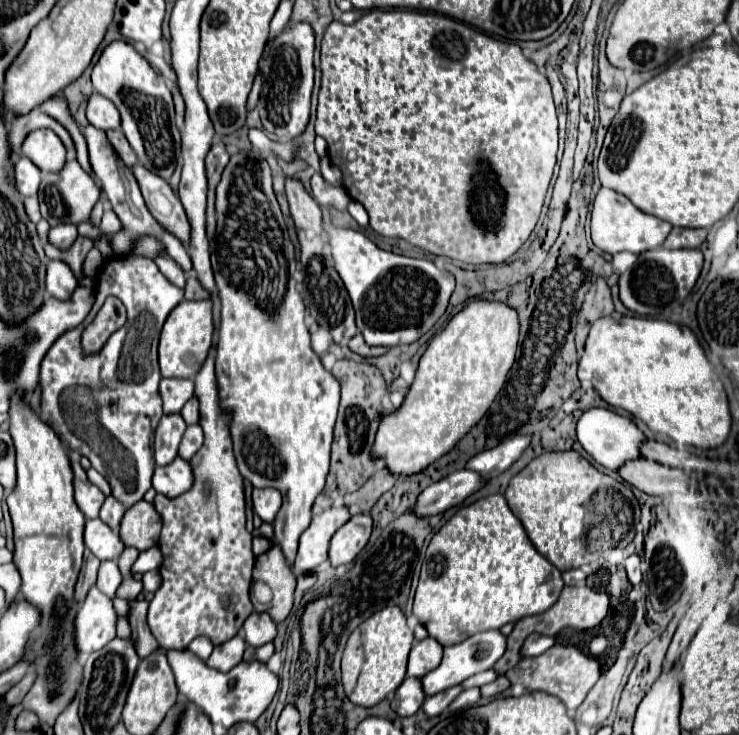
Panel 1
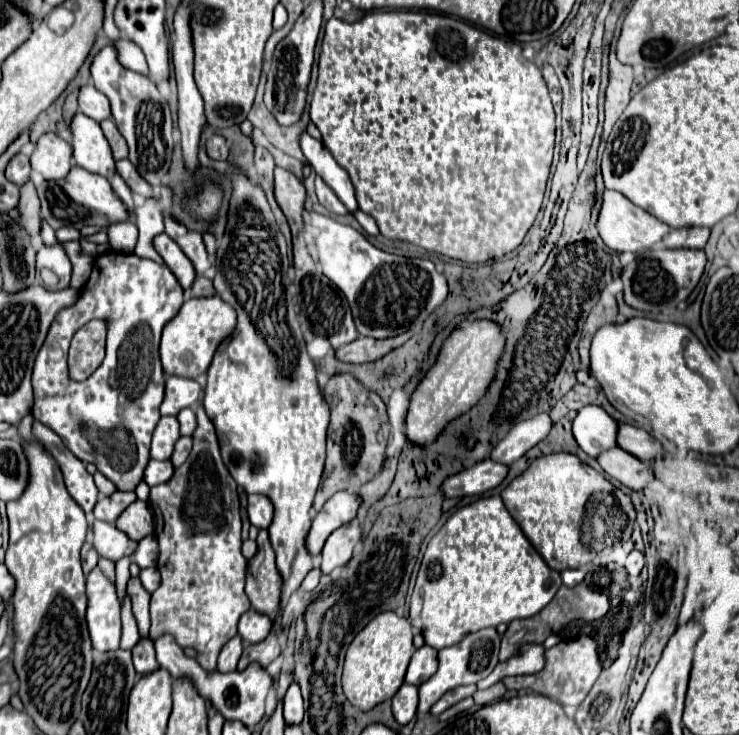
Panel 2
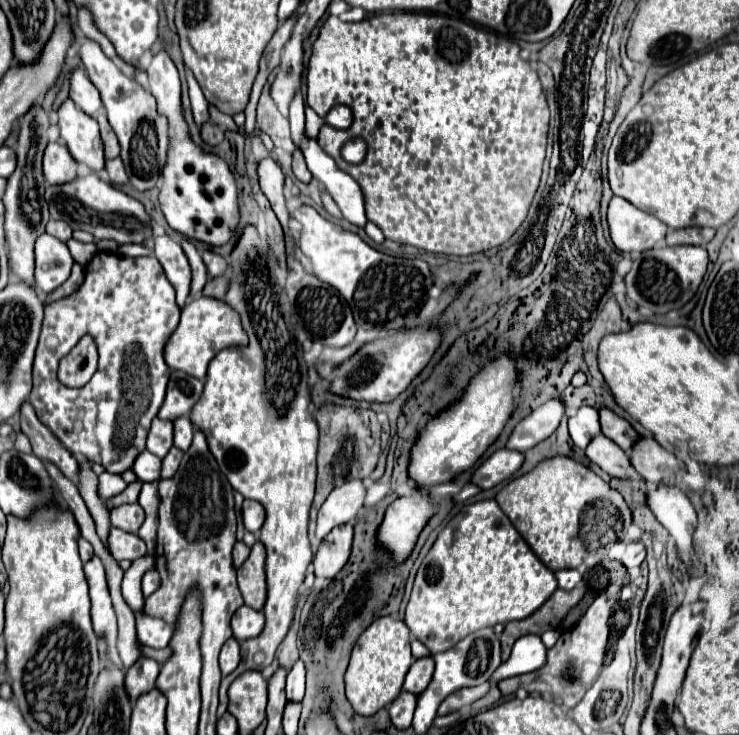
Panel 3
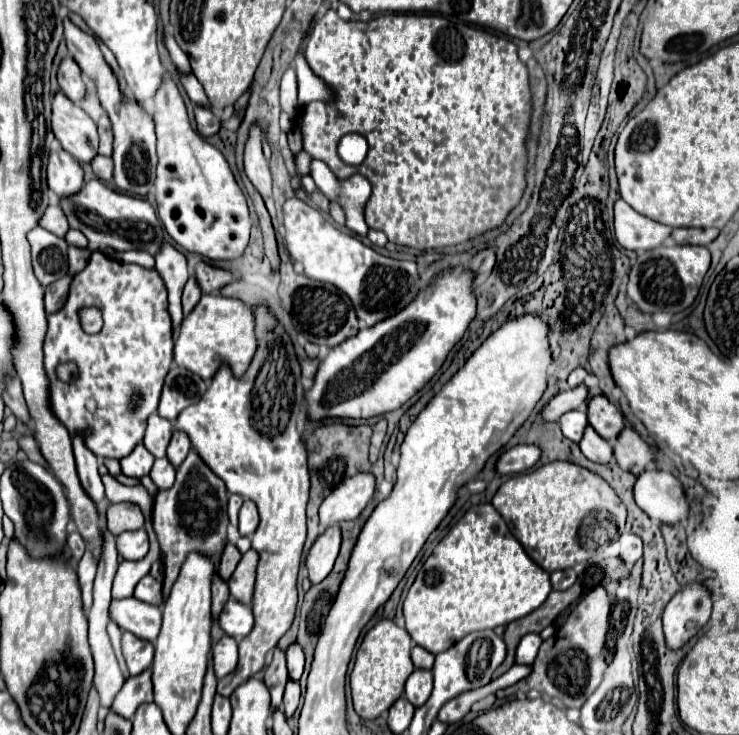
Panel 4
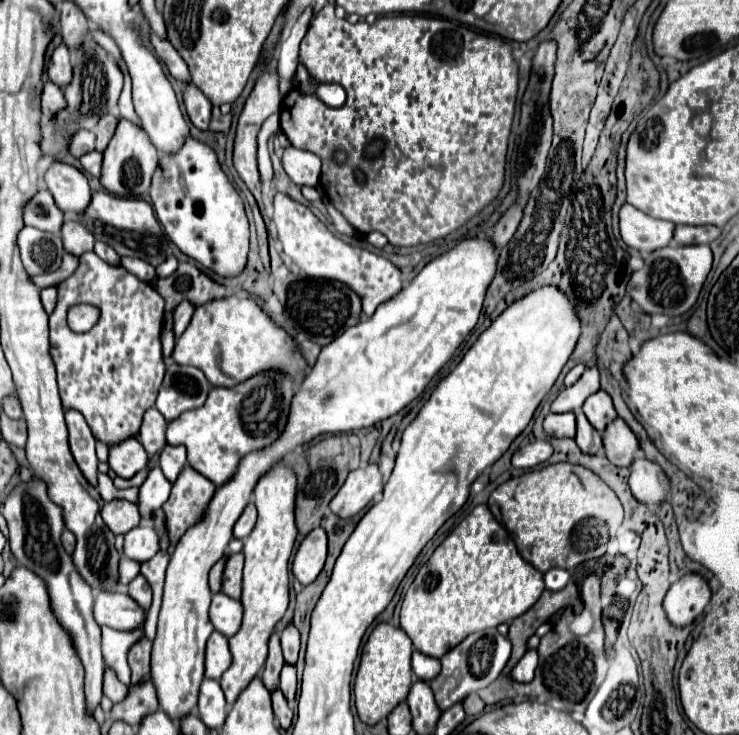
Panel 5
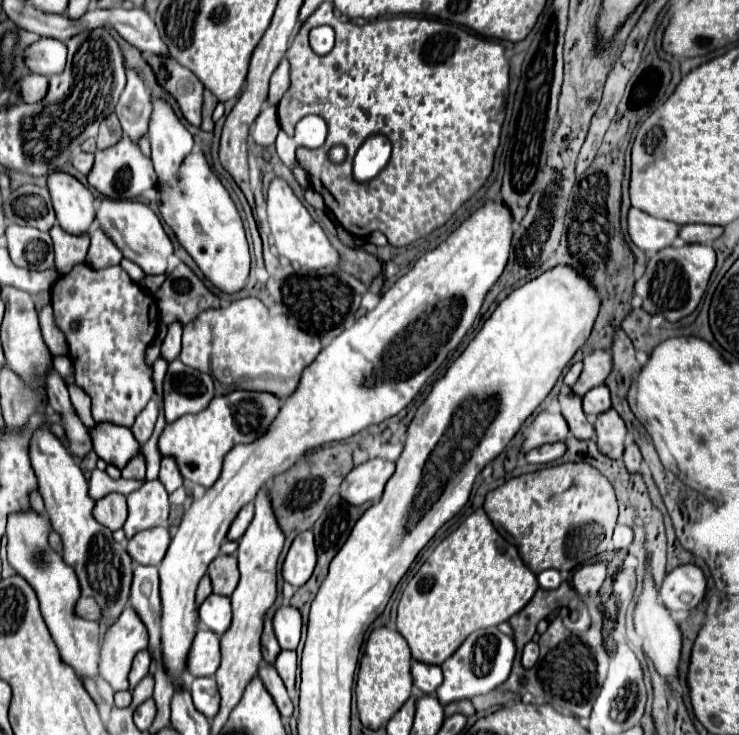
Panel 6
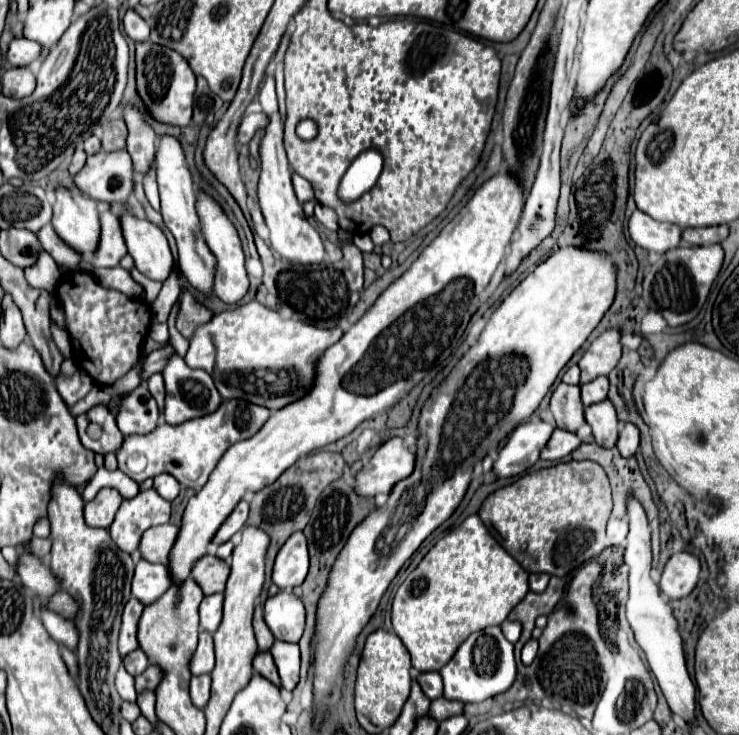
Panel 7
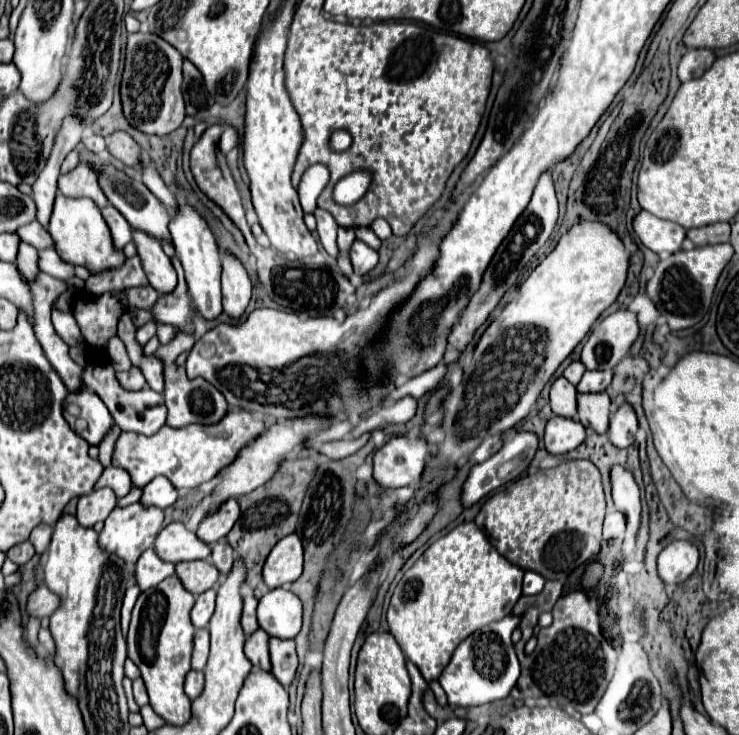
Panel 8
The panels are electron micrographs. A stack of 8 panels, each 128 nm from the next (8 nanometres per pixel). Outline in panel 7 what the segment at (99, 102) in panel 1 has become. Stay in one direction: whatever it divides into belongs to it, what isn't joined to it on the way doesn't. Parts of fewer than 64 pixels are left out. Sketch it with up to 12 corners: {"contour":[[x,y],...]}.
{"contour":[[28,38],[12,40],[10,66],[32,66],[42,56],[42,44]]}

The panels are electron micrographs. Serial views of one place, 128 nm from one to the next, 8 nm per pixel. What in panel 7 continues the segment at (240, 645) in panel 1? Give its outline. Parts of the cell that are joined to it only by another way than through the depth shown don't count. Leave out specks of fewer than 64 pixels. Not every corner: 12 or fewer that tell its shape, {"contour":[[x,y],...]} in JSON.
{"contour":[[202,630],[190,660],[192,676],[214,668],[212,634]]}

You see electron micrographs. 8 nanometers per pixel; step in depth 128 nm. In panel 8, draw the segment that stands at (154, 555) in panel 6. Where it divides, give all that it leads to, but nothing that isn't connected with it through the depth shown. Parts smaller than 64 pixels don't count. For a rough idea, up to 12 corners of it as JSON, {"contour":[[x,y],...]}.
{"contour":[[182,522],[164,526],[154,548],[172,564],[210,556]]}

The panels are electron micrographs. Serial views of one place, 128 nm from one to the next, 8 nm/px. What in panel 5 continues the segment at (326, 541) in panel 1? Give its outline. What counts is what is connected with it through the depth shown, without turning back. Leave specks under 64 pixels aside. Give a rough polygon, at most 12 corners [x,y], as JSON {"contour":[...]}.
{"contour":[[376,464],[352,470],[330,512],[352,518],[382,490]]}

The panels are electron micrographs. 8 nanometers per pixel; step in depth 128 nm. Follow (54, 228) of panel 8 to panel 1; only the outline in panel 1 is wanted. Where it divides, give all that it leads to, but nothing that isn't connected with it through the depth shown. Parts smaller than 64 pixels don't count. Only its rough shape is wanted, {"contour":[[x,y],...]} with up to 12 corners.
{"contour":[[32,130],[20,150],[42,172],[66,162],[52,130]]}

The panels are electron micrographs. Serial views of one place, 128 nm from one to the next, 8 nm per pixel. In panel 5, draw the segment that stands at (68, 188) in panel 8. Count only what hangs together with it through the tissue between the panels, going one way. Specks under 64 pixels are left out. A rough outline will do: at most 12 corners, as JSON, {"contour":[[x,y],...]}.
{"contour":[[118,116],[104,150],[102,186],[118,196],[150,188],[158,150]]}

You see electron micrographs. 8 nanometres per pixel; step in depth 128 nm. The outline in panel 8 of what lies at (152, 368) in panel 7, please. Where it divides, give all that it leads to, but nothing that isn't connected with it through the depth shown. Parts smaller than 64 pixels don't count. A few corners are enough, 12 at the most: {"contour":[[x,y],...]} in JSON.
{"contour":[[132,366],[116,372],[124,388],[142,390],[146,386],[142,370]]}

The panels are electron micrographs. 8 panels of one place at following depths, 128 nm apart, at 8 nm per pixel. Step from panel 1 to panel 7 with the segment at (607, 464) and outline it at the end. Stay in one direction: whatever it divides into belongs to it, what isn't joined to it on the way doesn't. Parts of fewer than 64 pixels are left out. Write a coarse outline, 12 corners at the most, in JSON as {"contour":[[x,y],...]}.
{"contour":[[520,424],[494,462],[496,478],[516,476],[538,460],[556,426]]}

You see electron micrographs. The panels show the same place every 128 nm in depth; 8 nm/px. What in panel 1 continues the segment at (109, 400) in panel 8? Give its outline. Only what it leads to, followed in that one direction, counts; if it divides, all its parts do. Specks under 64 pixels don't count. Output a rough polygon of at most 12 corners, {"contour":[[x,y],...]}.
{"contour":[[180,414],[162,416],[154,436],[158,466],[178,456],[186,430]]}

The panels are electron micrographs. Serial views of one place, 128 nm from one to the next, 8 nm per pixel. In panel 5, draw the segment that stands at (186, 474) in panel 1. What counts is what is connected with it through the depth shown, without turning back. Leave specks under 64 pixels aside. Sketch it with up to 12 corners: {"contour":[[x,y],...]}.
{"contour":[[138,438],[110,448],[108,464],[120,478],[148,466]]}

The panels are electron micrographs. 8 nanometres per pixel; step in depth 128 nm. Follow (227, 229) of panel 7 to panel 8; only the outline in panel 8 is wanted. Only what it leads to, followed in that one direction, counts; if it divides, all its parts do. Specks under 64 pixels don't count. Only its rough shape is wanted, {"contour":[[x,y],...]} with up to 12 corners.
{"contour":[[222,254],[222,306],[240,318],[252,284],[240,260]]}

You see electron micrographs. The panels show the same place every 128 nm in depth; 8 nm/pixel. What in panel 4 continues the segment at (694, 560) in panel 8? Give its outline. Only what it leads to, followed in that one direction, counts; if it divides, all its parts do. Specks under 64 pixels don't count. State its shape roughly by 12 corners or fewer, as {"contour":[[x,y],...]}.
{"contour":[[702,584],[682,588],[664,610],[666,646],[674,652],[710,618]]}

